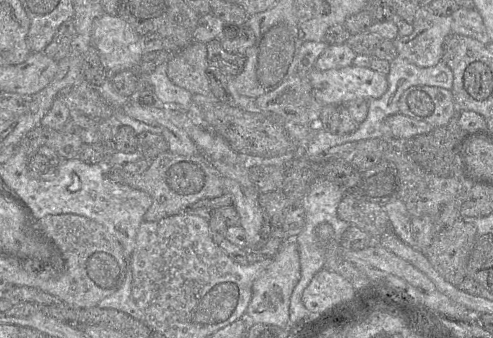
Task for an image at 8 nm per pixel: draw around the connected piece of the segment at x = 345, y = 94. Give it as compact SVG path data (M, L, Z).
M354 64L344 68L320 71L313 68L308 73L308 79L313 88L314 97L321 104L343 104L363 99L371 101L381 97L388 88L387 75L379 73L367 67L359 67Z

